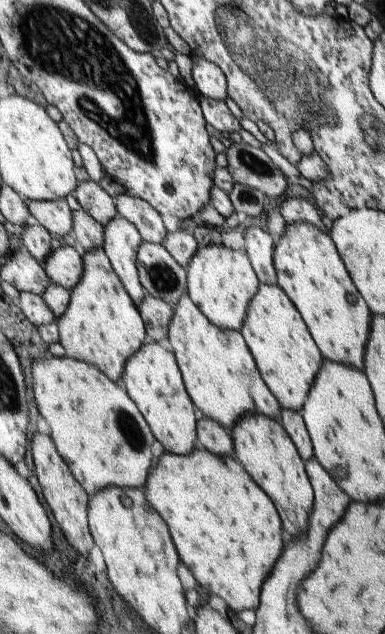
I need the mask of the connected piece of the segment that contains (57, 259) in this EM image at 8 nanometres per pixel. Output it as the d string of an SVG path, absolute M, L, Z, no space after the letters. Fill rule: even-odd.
M62 244L50 253L46 262L42 263L44 272L54 284L62 286L64 290L74 290L80 282L84 270L84 260L74 247Z

